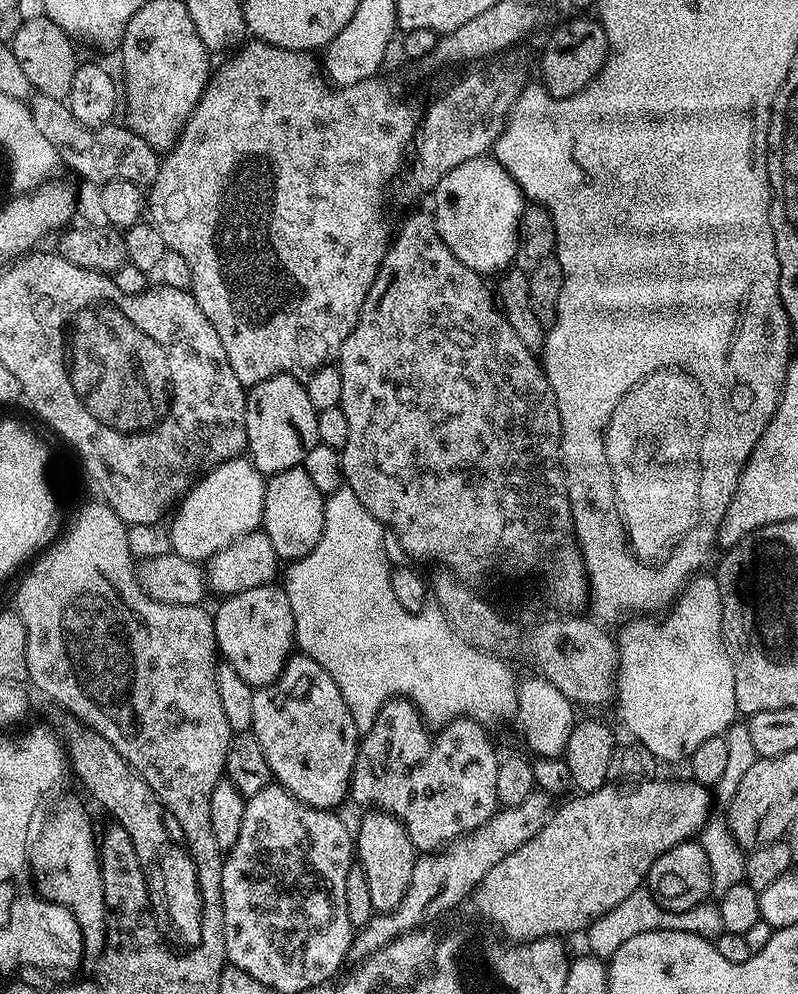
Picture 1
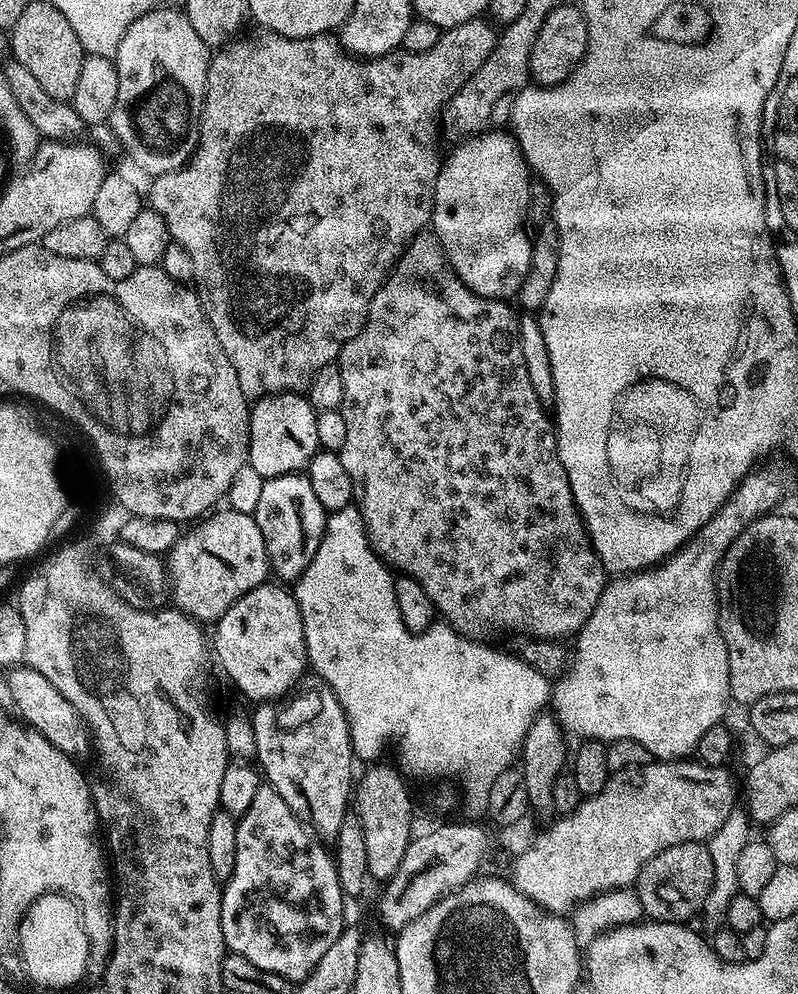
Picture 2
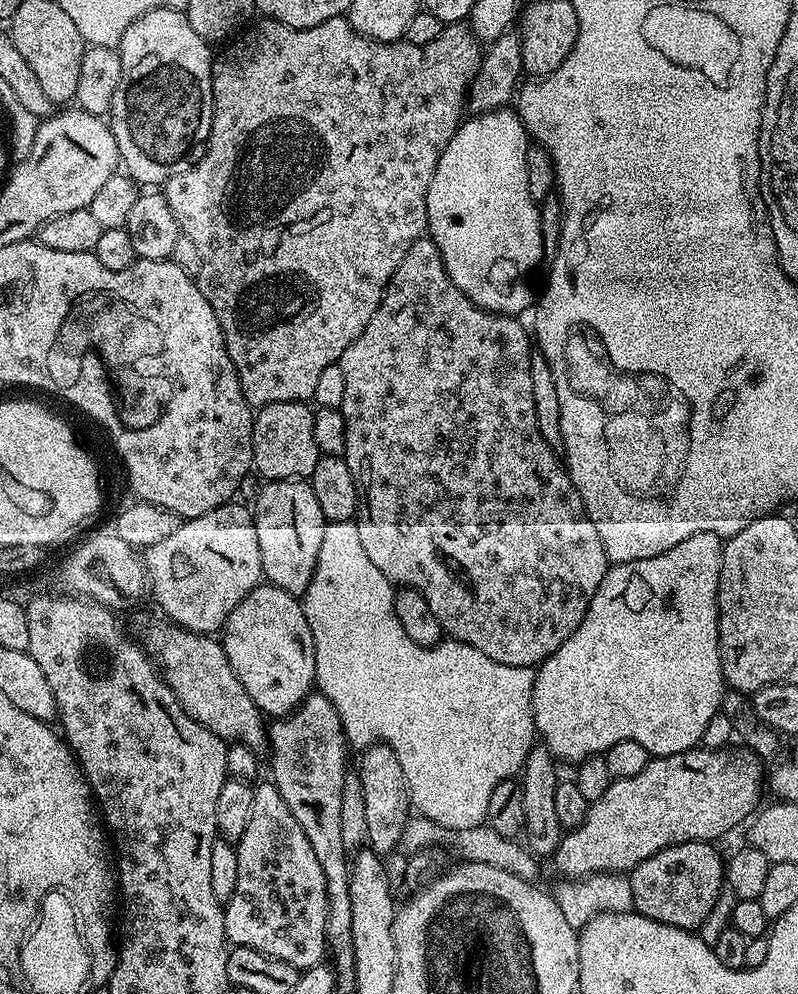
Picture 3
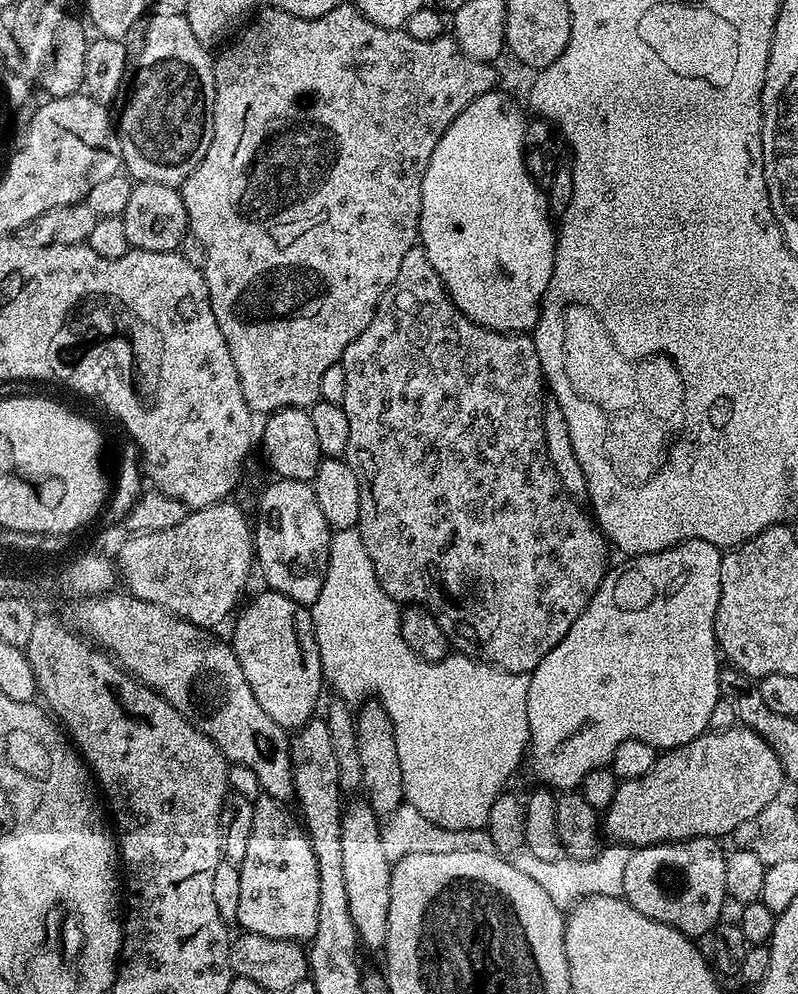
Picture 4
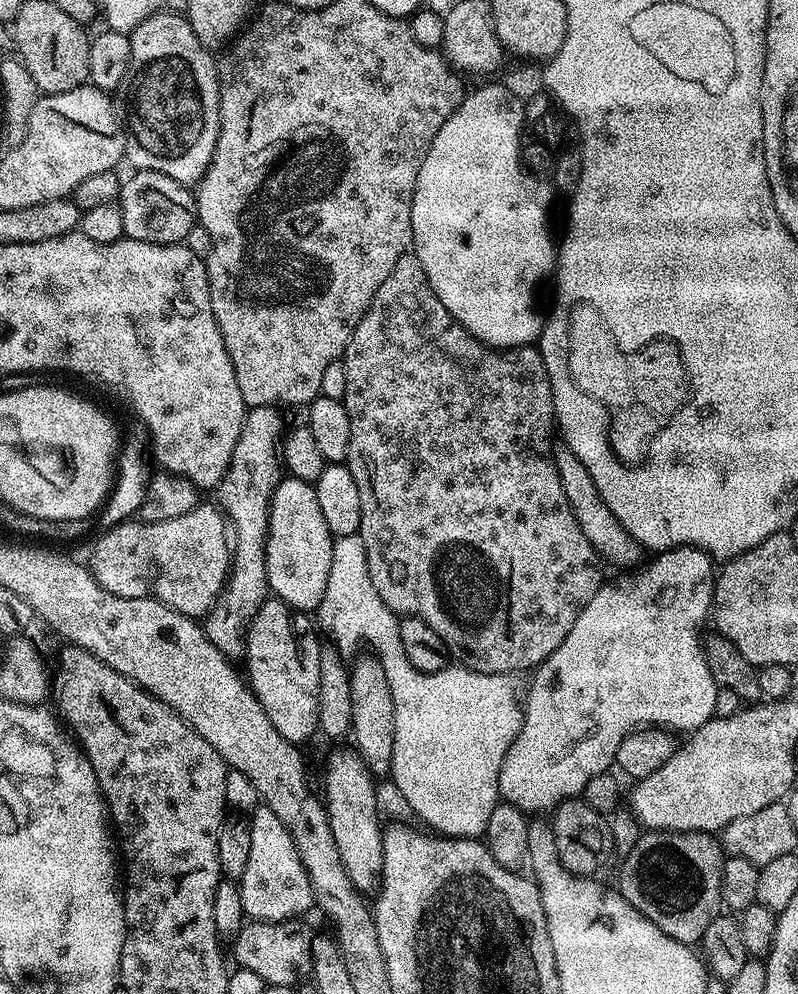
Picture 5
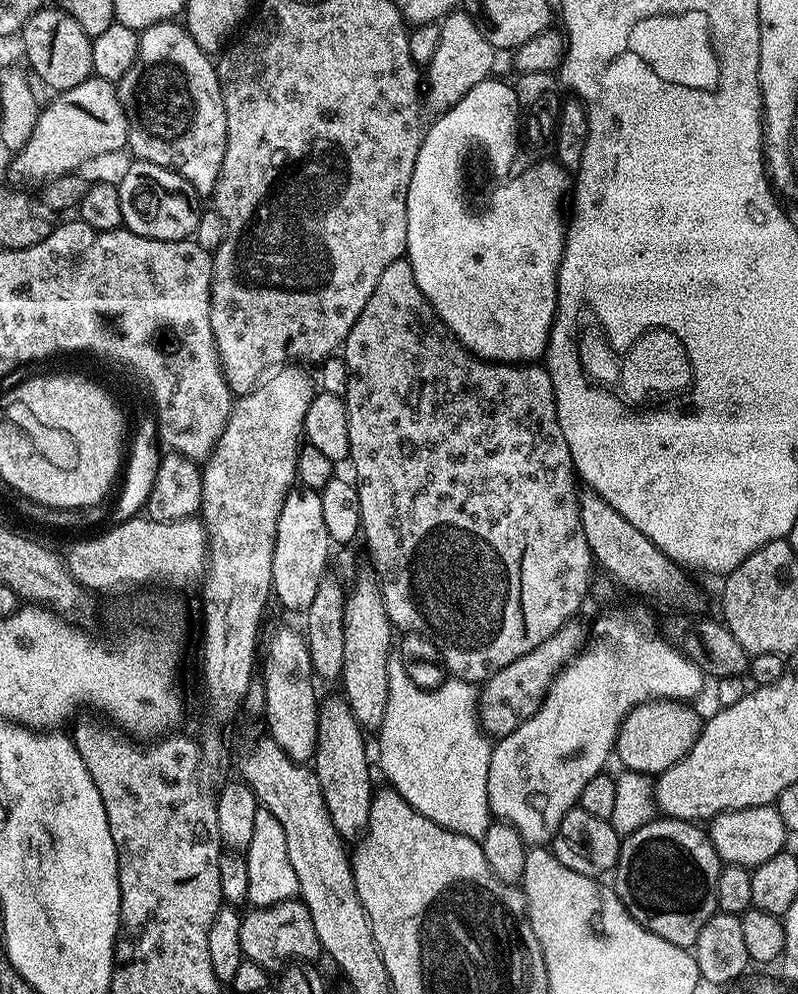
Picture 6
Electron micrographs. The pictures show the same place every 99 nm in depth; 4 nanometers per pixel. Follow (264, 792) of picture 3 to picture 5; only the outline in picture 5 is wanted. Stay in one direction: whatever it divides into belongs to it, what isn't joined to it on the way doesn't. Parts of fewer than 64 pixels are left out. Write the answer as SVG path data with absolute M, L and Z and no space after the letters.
M263 806L251 812L247 826L250 834L250 858L246 858L246 874L242 874L242 878L238 881L245 917L252 922L258 920L278 922L303 917L305 915L303 912L308 907L311 909L314 901L308 875L298 858L298 850L294 846L294 838L290 838L286 826L282 826L278 814L274 814L274 810Z

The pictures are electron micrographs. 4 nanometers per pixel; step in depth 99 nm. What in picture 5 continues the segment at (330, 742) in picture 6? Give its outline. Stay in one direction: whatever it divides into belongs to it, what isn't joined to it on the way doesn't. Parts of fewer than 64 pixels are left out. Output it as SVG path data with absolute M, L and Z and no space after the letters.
M336 748L329 754L324 764L322 799L330 818L330 831L338 846L338 858L342 858L342 866L346 866L346 874L350 874L350 882L354 882L361 894L368 894L378 884L384 845L380 812L376 809L377 781L360 753L348 748Z

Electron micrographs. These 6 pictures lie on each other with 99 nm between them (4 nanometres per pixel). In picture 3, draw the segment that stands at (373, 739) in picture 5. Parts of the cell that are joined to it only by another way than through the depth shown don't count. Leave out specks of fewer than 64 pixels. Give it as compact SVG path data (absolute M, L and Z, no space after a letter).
M373 742L363 749L360 756L360 781L362 794L366 794L366 826L368 827L367 843L372 851L381 854L396 852L400 847L402 830L410 819L410 801L408 783L398 763L398 754L388 744Z

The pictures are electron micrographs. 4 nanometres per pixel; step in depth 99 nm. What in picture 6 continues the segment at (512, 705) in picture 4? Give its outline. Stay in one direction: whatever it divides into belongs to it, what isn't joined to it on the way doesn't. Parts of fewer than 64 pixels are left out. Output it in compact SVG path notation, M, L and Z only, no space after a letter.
M399 655L388 657L388 701L381 718L380 768L389 785L418 814L430 818L438 826L462 834L471 840L483 840L494 817L488 811L486 778L490 770L492 744L478 725L478 696L466 680L445 679L437 688L418 688L406 674Z

